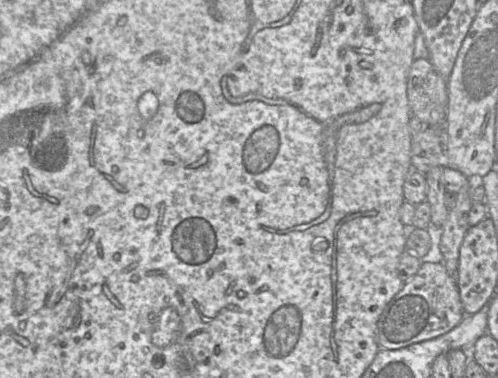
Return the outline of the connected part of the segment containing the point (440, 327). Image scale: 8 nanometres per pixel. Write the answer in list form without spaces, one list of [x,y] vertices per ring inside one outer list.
[[[422,262],[418,272],[405,284],[383,309],[377,323],[377,342],[380,349],[396,350],[444,335],[465,317],[456,279],[450,276],[443,263]]]

